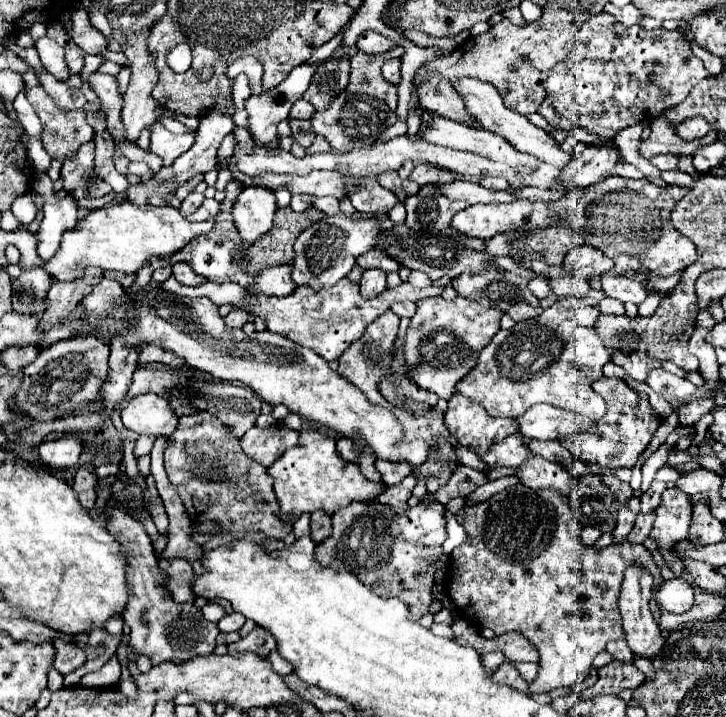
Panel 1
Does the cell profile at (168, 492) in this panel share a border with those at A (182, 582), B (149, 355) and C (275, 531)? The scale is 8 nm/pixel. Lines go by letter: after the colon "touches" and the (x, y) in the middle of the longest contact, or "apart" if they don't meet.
A: touches (181, 558)
B: apart
C: touches (174, 486)

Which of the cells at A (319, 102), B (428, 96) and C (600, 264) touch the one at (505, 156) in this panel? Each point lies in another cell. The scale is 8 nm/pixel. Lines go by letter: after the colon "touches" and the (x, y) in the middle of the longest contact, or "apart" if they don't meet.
A: apart
B: touches (451, 119)
C: apart

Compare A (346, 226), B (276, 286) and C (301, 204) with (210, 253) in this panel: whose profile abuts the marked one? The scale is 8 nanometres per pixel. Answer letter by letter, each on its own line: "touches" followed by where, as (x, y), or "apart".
A: touches (300, 233)
B: touches (264, 268)
C: touches (298, 212)

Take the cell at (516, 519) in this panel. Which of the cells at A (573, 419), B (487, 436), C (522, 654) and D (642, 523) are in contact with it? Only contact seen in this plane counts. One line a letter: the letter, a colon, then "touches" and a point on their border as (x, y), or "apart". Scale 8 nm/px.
A: apart
B: apart
C: touches (526, 638)
D: touches (633, 542)

